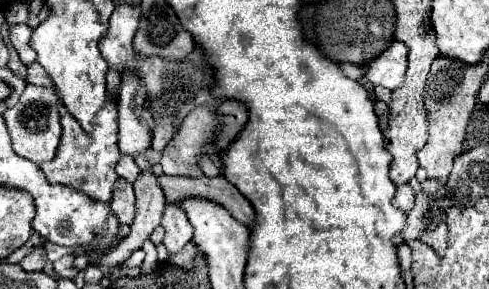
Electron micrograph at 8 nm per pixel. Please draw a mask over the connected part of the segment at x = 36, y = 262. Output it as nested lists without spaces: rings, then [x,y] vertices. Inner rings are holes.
[[[43,245],[33,247],[31,253],[21,259],[19,265],[21,265],[25,271],[39,271],[39,269],[43,269],[43,265],[45,265],[45,247],[43,247]]]

